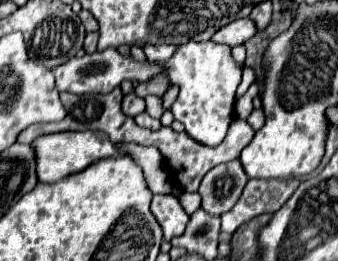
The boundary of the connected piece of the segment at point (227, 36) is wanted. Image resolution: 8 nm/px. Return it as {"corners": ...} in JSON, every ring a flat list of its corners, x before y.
{"corners":[[244,17,244,19,236,19,236,21,224,25,222,29,218,29,216,35,212,37,212,41,236,47,236,45,242,45,244,41,248,41,250,37,254,37,254,33,256,33,256,23,250,17]]}

